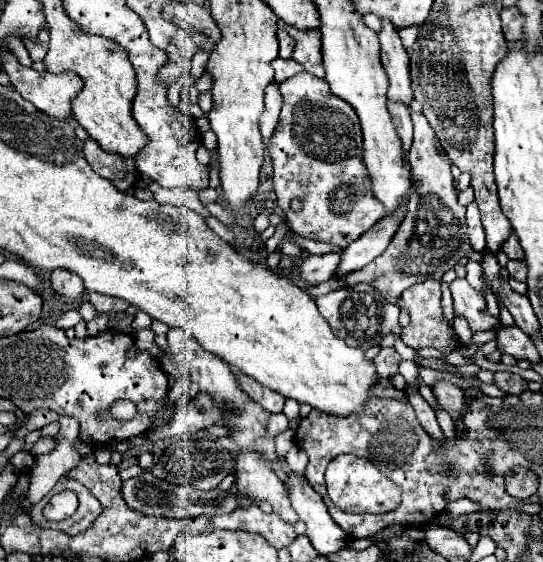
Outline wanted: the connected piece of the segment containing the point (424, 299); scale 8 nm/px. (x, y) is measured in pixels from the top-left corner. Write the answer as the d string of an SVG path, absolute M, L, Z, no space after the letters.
M428 279L424 283L416 283L416 287L410 287L408 291L404 291L398 305L408 309L408 313L410 313L410 325L406 329L402 329L402 333L400 333L400 339L408 347L414 347L414 349L434 347L434 349L440 349L446 353L452 353L458 349L458 341L454 339L452 325L446 321L444 311L442 311L442 293L440 293L438 281Z

